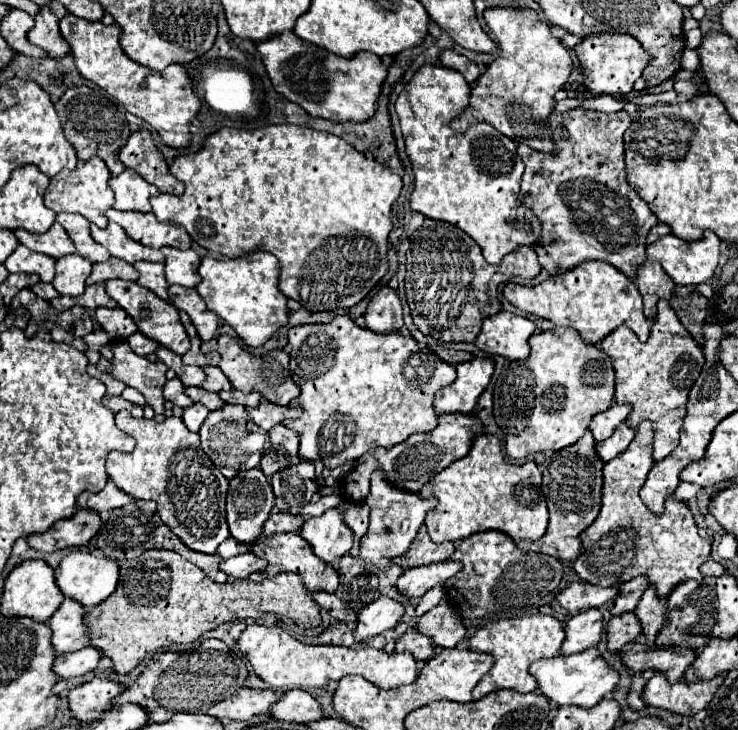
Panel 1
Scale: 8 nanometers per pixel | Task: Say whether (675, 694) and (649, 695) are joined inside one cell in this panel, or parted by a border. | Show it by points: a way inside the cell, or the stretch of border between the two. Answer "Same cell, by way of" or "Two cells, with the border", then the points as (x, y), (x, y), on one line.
Same cell, by way of (670, 705)

